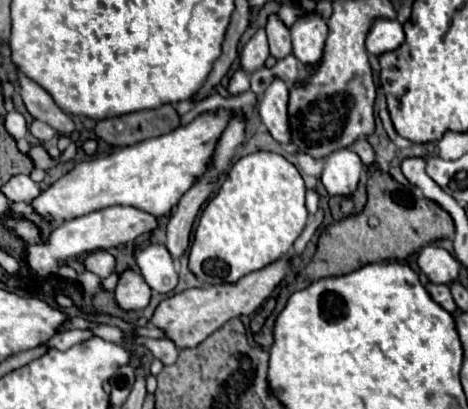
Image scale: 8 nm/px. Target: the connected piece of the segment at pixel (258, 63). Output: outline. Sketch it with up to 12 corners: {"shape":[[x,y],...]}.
{"shape":[[258,28],[240,52],[240,68],[252,74],[268,60],[266,30]]}

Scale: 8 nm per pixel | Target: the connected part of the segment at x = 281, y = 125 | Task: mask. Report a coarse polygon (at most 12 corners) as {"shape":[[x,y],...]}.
{"shape":[[274,80],[260,118],[280,144],[290,144],[288,86]]}

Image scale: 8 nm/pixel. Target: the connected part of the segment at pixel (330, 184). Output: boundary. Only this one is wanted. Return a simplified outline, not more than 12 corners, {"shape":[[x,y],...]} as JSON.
{"shape":[[352,150],[332,152],[322,170],[330,196],[356,192],[364,164]]}

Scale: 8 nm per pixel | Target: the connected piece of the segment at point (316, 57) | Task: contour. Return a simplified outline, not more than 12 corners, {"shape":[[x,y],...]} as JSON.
{"shape":[[318,14],[290,28],[294,56],[318,70],[328,36]]}

